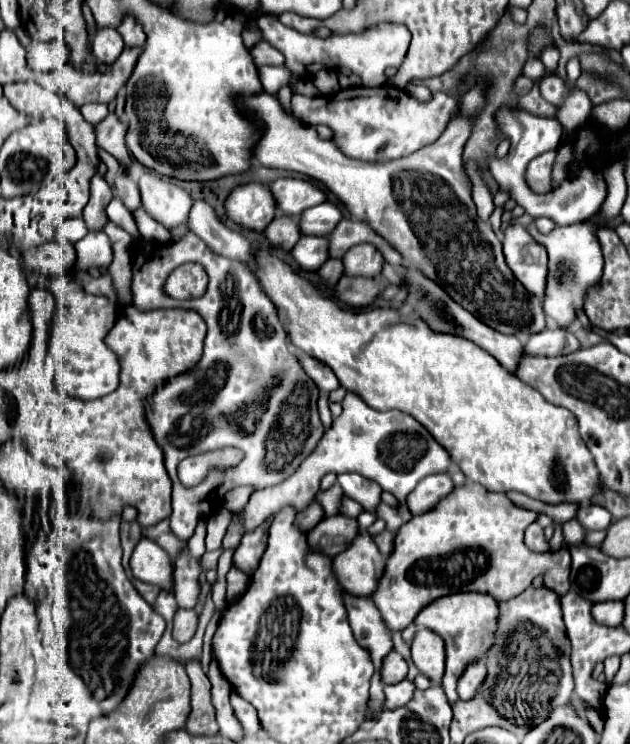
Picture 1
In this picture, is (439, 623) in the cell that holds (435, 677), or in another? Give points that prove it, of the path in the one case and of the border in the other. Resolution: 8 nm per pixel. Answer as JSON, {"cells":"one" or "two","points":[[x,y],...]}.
{"cells":"two","points":[[418,628],[430,629],[430,631],[434,631],[444,640],[446,662],[441,684]]}

